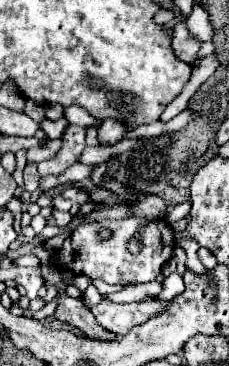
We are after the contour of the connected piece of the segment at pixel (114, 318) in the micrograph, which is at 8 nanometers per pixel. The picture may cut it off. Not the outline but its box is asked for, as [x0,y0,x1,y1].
[90,300,168,336]

